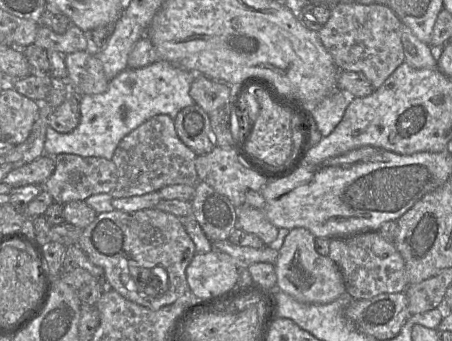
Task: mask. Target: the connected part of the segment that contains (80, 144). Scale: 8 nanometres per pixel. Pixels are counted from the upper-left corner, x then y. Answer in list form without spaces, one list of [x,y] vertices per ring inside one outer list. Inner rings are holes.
[[[162,59],[146,67],[125,69],[109,81],[109,86],[104,93],[79,97],[80,122],[72,132],[58,133],[51,127],[47,128],[44,155],[55,157],[59,154],[74,154],[81,157],[100,157],[112,161],[119,142],[142,123],[160,114],[169,115],[174,119],[180,110],[195,104],[189,93],[195,75],[195,73]]]

